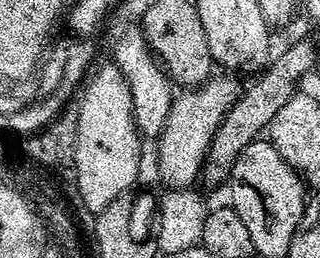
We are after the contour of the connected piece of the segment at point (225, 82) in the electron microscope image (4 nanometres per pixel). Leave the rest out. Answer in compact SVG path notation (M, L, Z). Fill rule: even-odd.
M217 72L192 88L182 89L174 97L171 112L167 112L167 124L163 124L161 137L155 142L159 178L166 182L164 185L168 189L190 189L194 185L192 182L202 177L211 140L243 89L242 83L237 83L233 78L236 77L232 73Z

